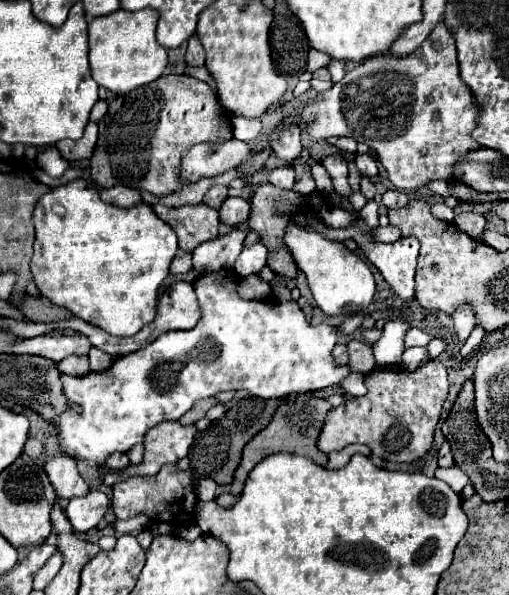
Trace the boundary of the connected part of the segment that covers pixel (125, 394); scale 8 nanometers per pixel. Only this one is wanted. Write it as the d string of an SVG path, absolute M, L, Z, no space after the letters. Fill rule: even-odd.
M220 272L220 274L204 274L200 276L196 282L194 282L194 290L196 290L196 296L198 296L198 304L200 304L200 320L194 328L190 330L180 330L180 332L166 332L164 336L158 336L154 342L150 342L148 346L136 350L134 354L126 354L126 356L120 356L114 360L114 364L104 370L104 372L88 372L86 376L70 376L70 374L62 374L60 380L62 380L62 392L68 400L68 408L60 414L56 414L54 418L54 424L50 428L50 434L46 436L46 442L44 442L44 458L54 458L54 456L70 456L70 458L78 458L82 462L86 462L88 466L94 466L94 468L100 468L106 458L114 452L128 452L134 444L140 444L144 440L144 434L160 424L160 422L170 422L170 420L178 420L196 400L202 400L202 398L210 398L210 396L216 396L218 392L240 392L240 390L246 390L248 394L252 396L258 396L258 398L282 398L282 396L288 396L288 394L296 394L296 392L314 392L314 390L320 390L320 388L326 388L326 386L336 386L340 382L340 378L344 378L350 370L348 366L338 366L330 352L332 348L336 346L336 328L334 326L328 326L328 324L318 324L318 326L312 326L306 322L306 316L302 312L302 308L298 306L296 300L288 300L288 302L268 302L268 300L244 300L236 294L236 274L232 272ZM72 406L82 406L82 412L74 410Z

